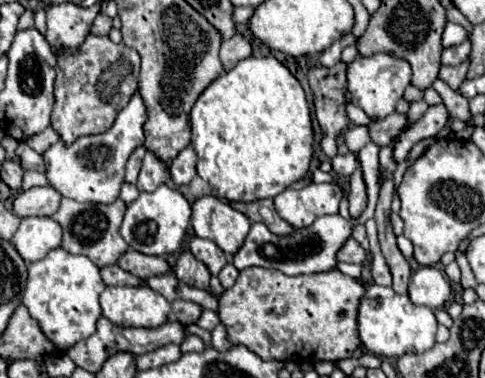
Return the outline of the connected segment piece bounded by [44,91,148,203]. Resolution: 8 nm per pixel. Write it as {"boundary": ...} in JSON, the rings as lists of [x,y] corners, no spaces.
{"boundary":[[[136,91],[130,103],[118,113],[116,123],[100,135],[88,135],[76,139],[70,147],[62,141],[52,145],[44,153],[46,161],[46,177],[48,183],[58,189],[64,197],[76,199],[82,203],[112,203],[120,193],[120,185],[124,183],[124,167],[130,153],[144,145],[144,123],[146,123],[146,105]]]}

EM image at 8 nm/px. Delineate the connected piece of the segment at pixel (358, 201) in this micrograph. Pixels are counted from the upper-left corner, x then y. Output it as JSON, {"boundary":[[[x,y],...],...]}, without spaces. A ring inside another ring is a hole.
{"boundary":[[[357,169],[350,175],[349,192],[347,194],[349,213],[358,217],[367,206],[367,191],[363,181],[362,171]]]}

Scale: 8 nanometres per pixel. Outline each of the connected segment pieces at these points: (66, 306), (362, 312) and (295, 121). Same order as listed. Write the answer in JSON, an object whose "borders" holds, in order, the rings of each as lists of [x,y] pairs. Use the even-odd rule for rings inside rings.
{"borders":[[[[62,247],[48,251],[40,261],[28,265],[28,281],[22,303],[34,317],[48,341],[58,351],[70,349],[76,341],[88,339],[96,331],[96,321],[102,315],[98,295],[104,289],[100,269],[84,255],[72,255]]],[[[372,285],[366,289],[358,309],[358,333],[364,347],[382,357],[402,357],[406,353],[426,353],[436,343],[436,315],[430,307],[420,307],[408,295],[398,295],[392,287]]],[[[272,55],[264,57],[248,57],[244,61],[240,61],[234,69],[230,71],[222,71],[206,89],[204,93],[198,97],[198,101],[192,107],[190,113],[190,125],[192,125],[192,145],[198,153],[198,175],[210,183],[210,187],[216,191],[216,195],[228,199],[228,201],[258,201],[258,199],[266,199],[266,197],[276,197],[278,193],[282,193],[284,189],[288,189],[292,183],[300,181],[309,173],[310,159],[313,155],[314,132],[312,121],[310,121],[310,107],[304,95],[302,85],[298,83],[298,79],[288,71],[288,67],[284,67],[276,57]]]]}

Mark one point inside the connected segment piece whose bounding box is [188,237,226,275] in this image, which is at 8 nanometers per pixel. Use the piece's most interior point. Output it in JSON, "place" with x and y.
{"place":[204,250]}

